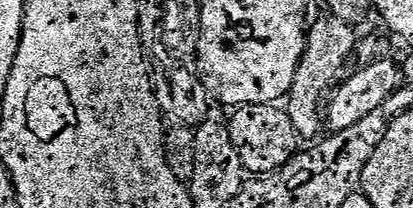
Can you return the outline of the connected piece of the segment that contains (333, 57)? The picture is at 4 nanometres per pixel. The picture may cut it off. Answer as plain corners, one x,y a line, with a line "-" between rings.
334,16
323,18
320,22
312,21
310,23
307,50
299,62
299,71
285,102
287,115
291,117
292,124
304,139
313,138
311,140
315,140
324,133
325,122
321,115
321,107
324,105
329,91
344,77
343,65
346,64
347,57
350,54
352,57
356,53
357,33
355,34
355,28
354,25
344,22
342,18

